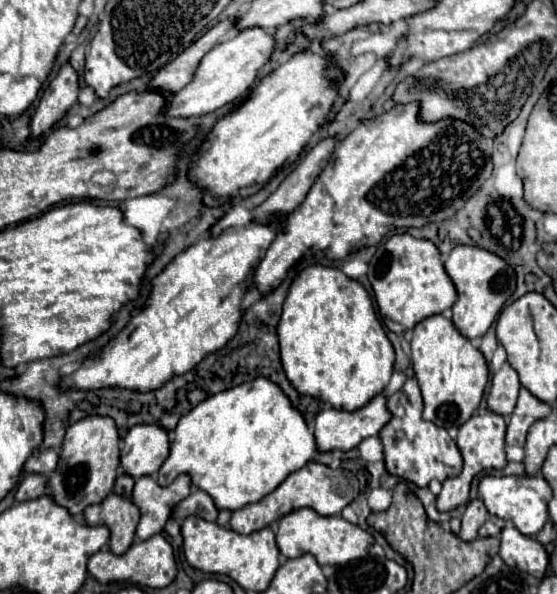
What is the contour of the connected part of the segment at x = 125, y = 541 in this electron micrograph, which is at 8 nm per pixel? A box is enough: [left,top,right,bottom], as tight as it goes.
[84,494,140,554]

